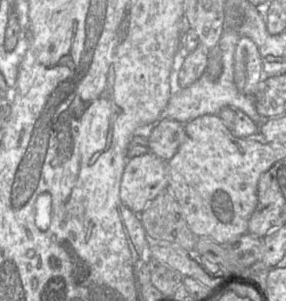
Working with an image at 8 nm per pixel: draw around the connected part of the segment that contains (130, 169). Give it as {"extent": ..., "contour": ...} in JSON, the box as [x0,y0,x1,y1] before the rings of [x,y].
{"extent":[120,152,168,214],"contour":[[[151,152],[127,159],[120,183],[122,203],[139,214],[168,186],[165,160]]]}

